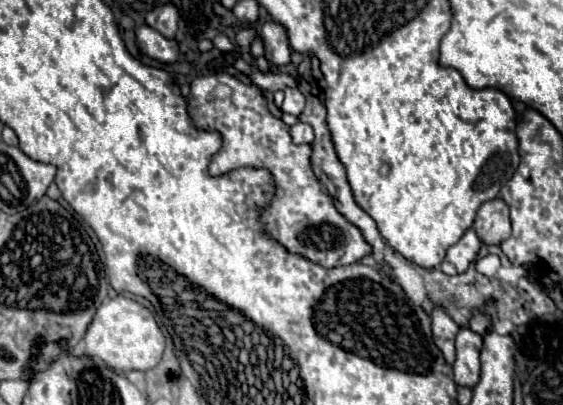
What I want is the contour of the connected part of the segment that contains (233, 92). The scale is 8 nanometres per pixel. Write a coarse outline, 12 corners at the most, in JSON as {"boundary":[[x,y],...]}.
{"boundary":[[225,72],[191,82],[195,128],[219,132],[211,176],[271,172],[263,230],[323,268],[369,254],[313,176],[311,146]]}

